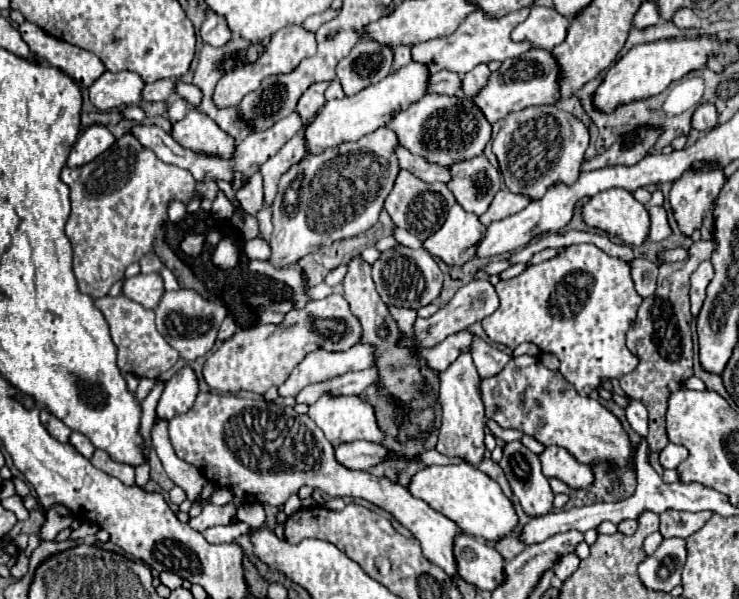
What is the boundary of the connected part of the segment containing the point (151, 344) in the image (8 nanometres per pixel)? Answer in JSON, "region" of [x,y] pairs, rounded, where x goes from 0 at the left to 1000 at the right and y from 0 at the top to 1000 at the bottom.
{"region":[[[168,492],[138,496],[130,506],[135,506],[135,519],[149,546],[149,563],[160,583],[160,616],[165,623],[181,623],[184,629],[214,633],[222,619],[238,609],[241,586],[233,583],[225,573],[225,566],[211,553],[208,519],[192,516],[192,509],[187,509],[184,503],[176,503]]]}

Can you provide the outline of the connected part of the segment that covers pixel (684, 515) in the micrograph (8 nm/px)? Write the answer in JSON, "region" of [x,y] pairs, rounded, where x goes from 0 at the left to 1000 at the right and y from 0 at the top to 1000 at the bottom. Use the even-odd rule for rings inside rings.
{"region":[[[899,853],[893,860],[893,890],[896,896],[931,896],[942,890],[958,866],[963,863],[961,853]]]}

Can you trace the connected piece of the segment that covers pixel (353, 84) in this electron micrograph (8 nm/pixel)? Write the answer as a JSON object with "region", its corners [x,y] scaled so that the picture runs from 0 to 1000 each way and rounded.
{"region":[[[490,65],[476,85],[474,92],[468,92],[460,105],[457,105],[457,115],[455,115],[455,129],[465,149],[468,159],[482,159],[484,152],[495,149],[498,142],[506,142],[512,135],[517,135],[525,122],[528,122],[528,112],[530,112],[530,82],[525,78],[517,78],[512,75],[509,68],[503,65]]]}

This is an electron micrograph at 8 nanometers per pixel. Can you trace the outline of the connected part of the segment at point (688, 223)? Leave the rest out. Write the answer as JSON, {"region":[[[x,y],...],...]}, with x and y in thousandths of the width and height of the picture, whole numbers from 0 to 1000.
{"region":[[[961,282],[950,289],[931,285],[917,302],[912,302],[904,336],[909,342],[917,382],[928,396],[934,396],[942,382],[950,379],[950,369],[963,349],[977,309],[977,282]]]}

